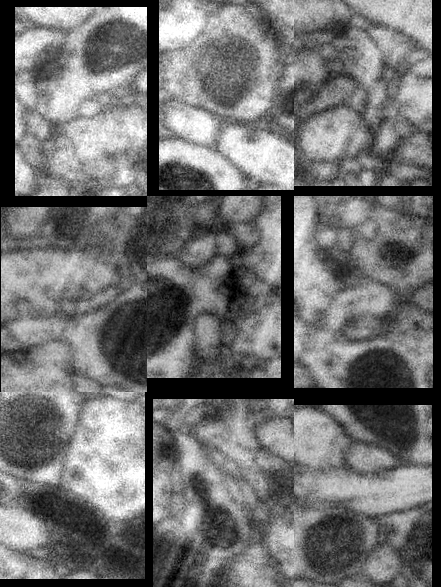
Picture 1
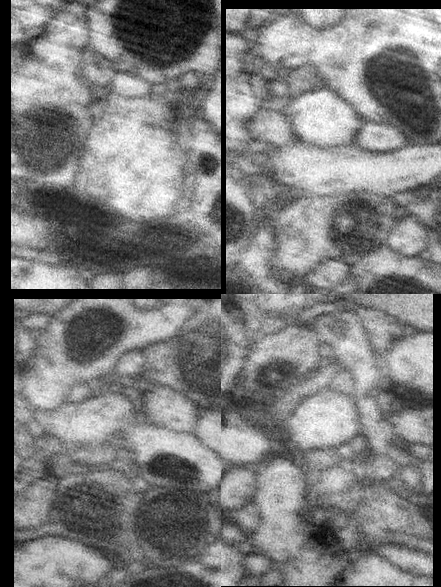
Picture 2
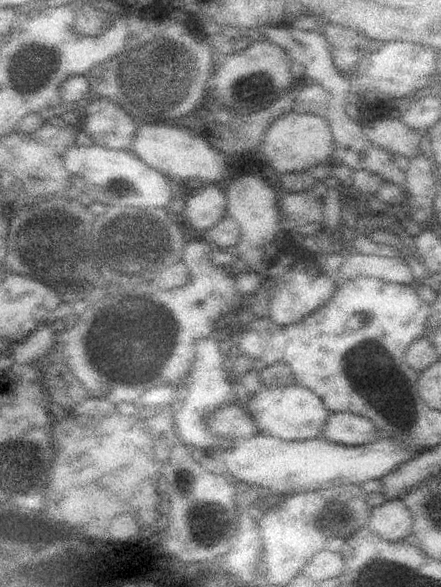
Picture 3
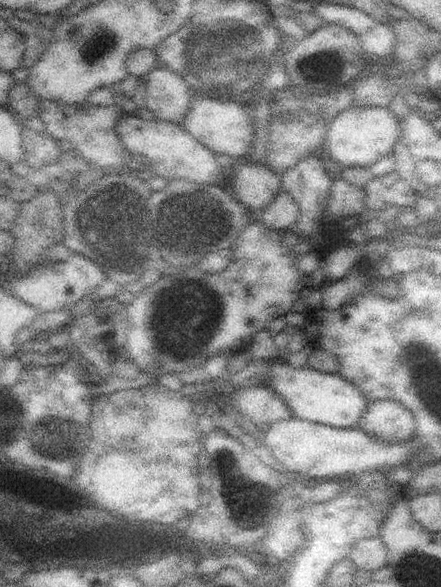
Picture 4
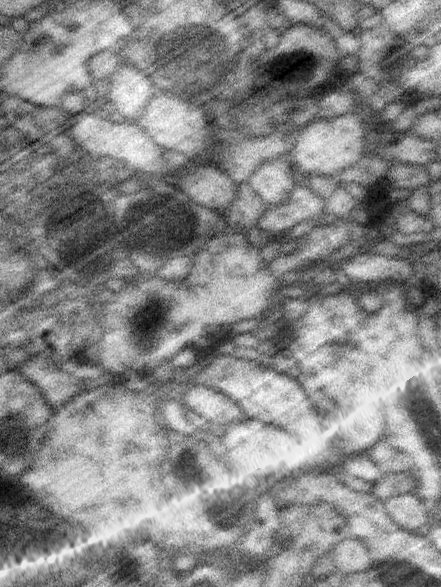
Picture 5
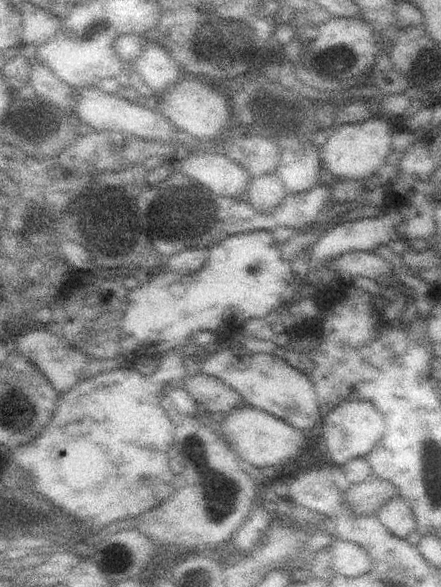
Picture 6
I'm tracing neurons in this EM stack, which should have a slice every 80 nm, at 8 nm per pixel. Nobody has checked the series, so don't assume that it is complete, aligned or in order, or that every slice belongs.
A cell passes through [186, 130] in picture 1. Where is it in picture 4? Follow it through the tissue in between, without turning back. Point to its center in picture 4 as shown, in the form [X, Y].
[168, 96]

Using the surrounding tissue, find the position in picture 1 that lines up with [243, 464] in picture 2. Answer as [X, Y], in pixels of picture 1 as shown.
[272, 182]

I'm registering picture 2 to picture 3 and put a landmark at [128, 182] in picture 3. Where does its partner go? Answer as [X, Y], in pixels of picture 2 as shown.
[176, 460]

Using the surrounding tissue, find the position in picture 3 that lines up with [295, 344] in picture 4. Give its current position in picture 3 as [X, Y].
[244, 359]

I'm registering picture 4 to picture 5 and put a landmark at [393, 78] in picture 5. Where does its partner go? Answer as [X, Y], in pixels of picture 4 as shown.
[425, 71]

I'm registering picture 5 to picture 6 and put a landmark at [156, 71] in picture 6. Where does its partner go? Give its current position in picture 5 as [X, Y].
[124, 85]

